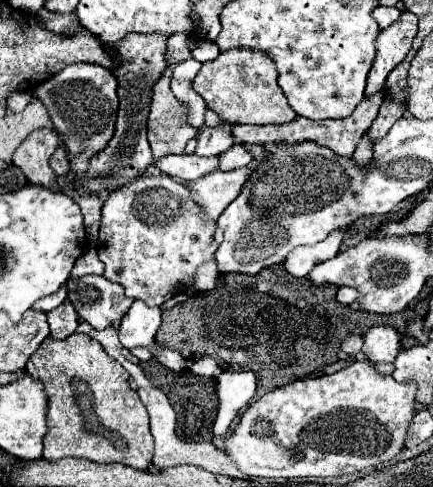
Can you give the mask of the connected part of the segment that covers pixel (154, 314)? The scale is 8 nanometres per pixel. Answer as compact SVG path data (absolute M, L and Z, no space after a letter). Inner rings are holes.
M135 301L119 325L121 345L127 349L145 347L153 355L159 355L163 347L155 341L155 333L161 325L161 311L161 307L149 307L141 301Z

